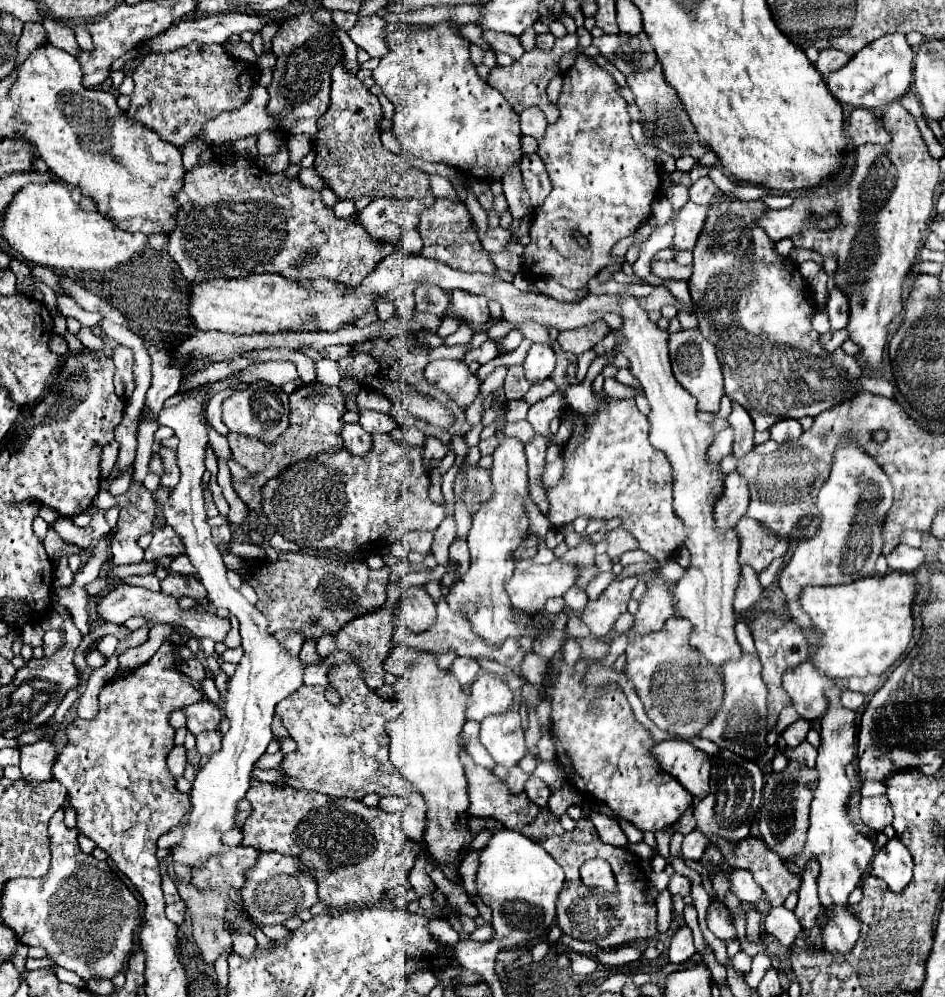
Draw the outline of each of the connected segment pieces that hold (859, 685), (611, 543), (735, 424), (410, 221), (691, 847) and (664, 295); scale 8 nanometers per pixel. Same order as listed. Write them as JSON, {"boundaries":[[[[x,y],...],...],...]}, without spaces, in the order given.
{"boundaries":[[[[866,676],[866,678],[850,678],[848,680],[848,688],[850,690],[856,690],[856,692],[862,692],[862,694],[872,694],[878,690],[882,678],[880,676]]],[[[614,528],[608,536],[608,554],[616,560],[624,552],[630,552],[630,550],[638,550],[638,544],[634,542],[634,536],[624,528]]],[[[732,404],[732,414],[728,416],[728,422],[734,430],[734,456],[742,458],[754,448],[754,424],[750,414],[740,406]]],[[[374,198],[360,212],[360,220],[376,240],[400,242],[406,252],[420,254],[422,238],[418,236],[418,216],[406,212],[400,198]]],[[[692,830],[690,834],[684,836],[684,842],[682,842],[682,852],[686,858],[696,858],[700,860],[702,854],[706,850],[706,836],[700,832],[700,830]]],[[[654,286],[654,292],[648,294],[648,296],[642,296],[638,298],[640,306],[646,310],[646,312],[652,312],[652,310],[660,310],[664,304],[676,304],[676,298],[670,294],[668,288],[664,286]]]]}

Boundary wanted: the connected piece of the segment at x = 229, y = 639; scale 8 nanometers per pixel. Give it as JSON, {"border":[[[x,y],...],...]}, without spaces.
{"border":[[[230,617],[231,622],[231,630],[226,636],[226,640],[224,640],[224,644],[226,644],[226,648],[238,648],[241,646],[241,637],[239,634],[239,622],[236,618]]]}

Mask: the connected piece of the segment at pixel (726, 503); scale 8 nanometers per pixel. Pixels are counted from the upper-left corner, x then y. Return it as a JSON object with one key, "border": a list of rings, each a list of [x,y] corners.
{"border":[[[734,470],[726,476],[724,484],[726,484],[724,498],[716,506],[716,524],[722,530],[734,526],[746,514],[746,508],[750,504],[750,488],[744,476],[740,476]]]}

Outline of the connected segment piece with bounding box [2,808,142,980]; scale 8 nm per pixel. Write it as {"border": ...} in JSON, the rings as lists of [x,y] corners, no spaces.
{"border":[[[60,808],[48,826],[48,838],[52,848],[52,866],[40,878],[12,878],[4,886],[2,896],[2,920],[16,934],[18,942],[26,946],[40,946],[48,952],[48,956],[66,970],[76,972],[84,980],[94,976],[112,978],[116,972],[124,970],[126,958],[134,946],[134,932],[142,924],[140,918],[140,902],[126,888],[126,884],[114,874],[114,870],[96,860],[90,854],[84,854],[78,846],[78,830],[66,828],[64,824],[64,808]]]}

